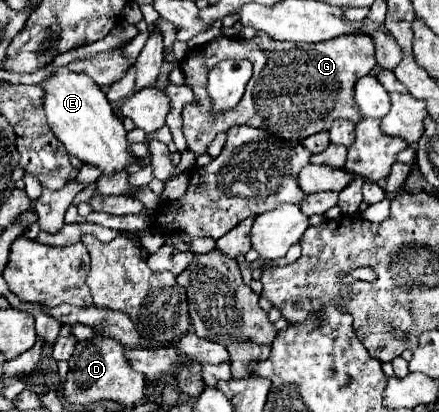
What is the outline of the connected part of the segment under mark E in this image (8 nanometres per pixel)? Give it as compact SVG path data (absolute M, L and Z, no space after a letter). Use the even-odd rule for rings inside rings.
M66 66L58 68L52 78L42 82L44 94L44 110L52 132L64 144L70 156L80 158L82 162L96 166L102 174L114 174L126 170L128 176L140 170L138 158L130 152L132 142L126 138L126 130L122 120L112 112L112 106L106 94L84 74L74 74Z

